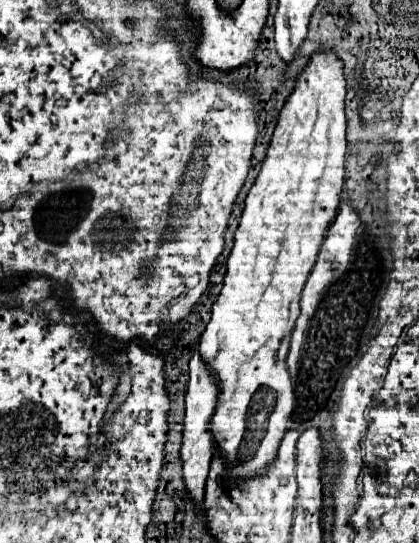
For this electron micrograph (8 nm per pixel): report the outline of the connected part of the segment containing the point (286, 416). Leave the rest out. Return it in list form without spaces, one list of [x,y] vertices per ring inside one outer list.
[[[318,49],[316,53],[312,53],[312,57],[308,57],[304,69],[300,71],[294,89],[290,93],[290,97],[286,99],[282,111],[280,111],[280,121],[276,123],[272,141],[268,145],[268,153],[262,161],[262,169],[252,185],[252,189],[248,191],[246,203],[244,203],[244,211],[240,217],[240,225],[236,229],[234,235],[234,247],[230,251],[228,263],[226,263],[226,275],[224,275],[224,287],[216,299],[216,303],[212,305],[212,319],[206,325],[206,331],[202,333],[200,339],[200,357],[210,365],[212,373],[216,373],[218,385],[220,385],[220,397],[218,397],[218,407],[216,413],[212,417],[210,423],[210,431],[214,435],[214,443],[218,445],[218,449],[222,451],[222,455],[226,457],[226,461],[230,463],[230,475],[236,479],[244,479],[244,477],[252,477],[256,473],[260,473],[260,469],[264,469],[268,463],[274,461],[278,445],[284,437],[284,433],[290,429],[292,423],[292,411],[294,411],[294,387],[292,387],[292,379],[290,373],[286,369],[286,355],[288,355],[288,347],[290,347],[290,335],[294,329],[294,323],[300,315],[300,293],[302,287],[308,279],[308,273],[314,267],[316,255],[320,251],[326,227],[330,225],[332,217],[336,215],[336,209],[340,207],[340,197],[342,197],[342,185],[344,185],[344,161],[346,161],[346,149],[348,149],[348,141],[346,141],[346,117],[344,117],[344,101],[346,101],[346,79],[344,79],[344,65],[342,61],[336,57],[336,51],[332,49]]]

